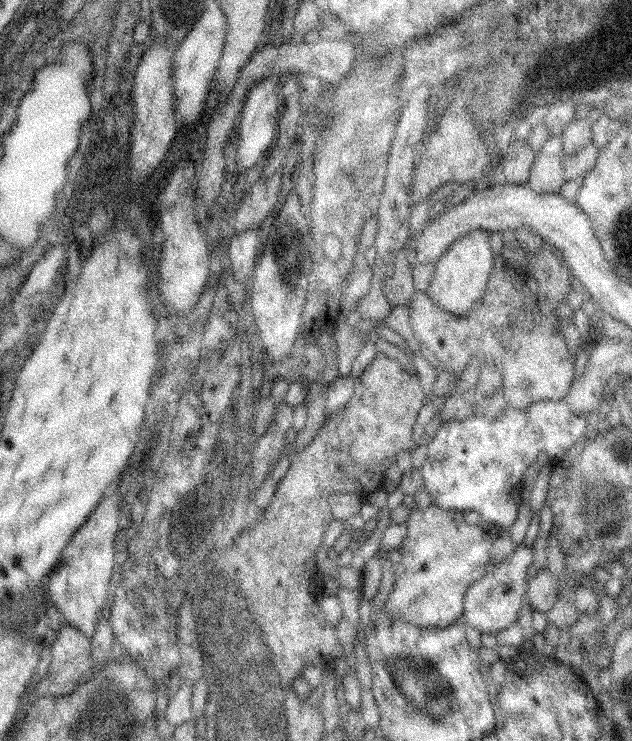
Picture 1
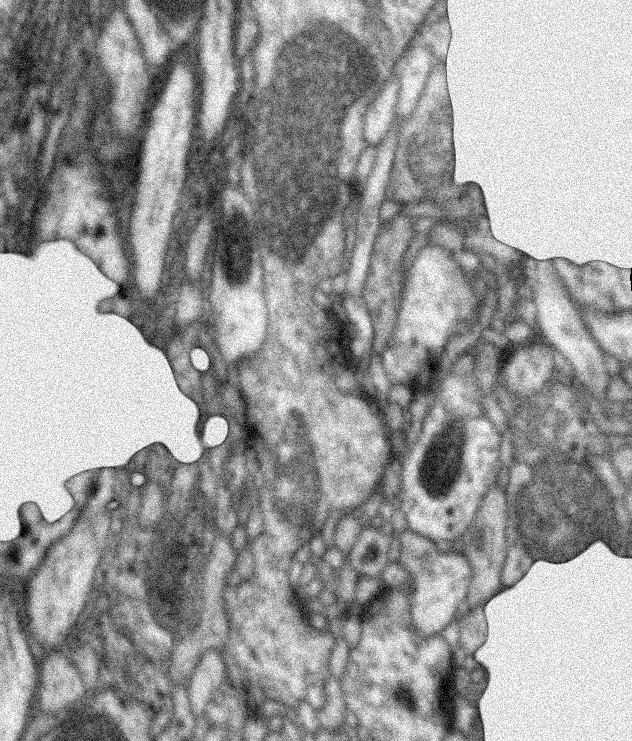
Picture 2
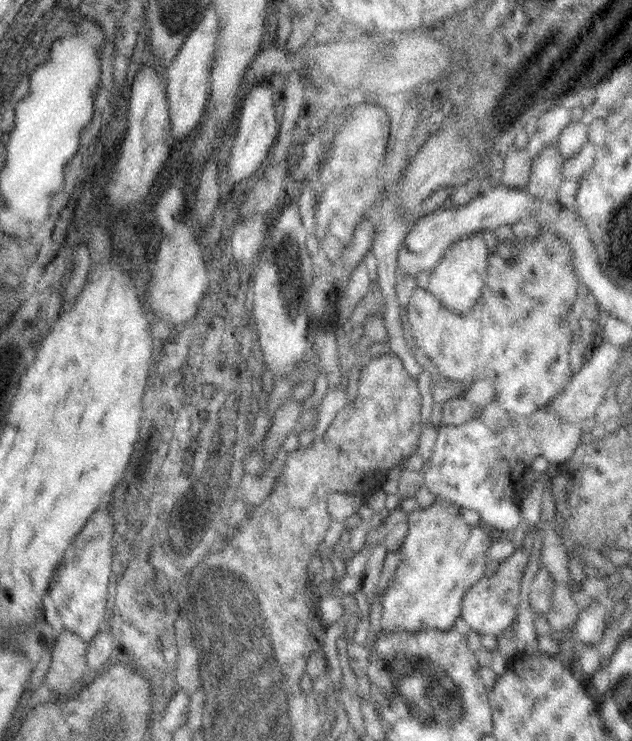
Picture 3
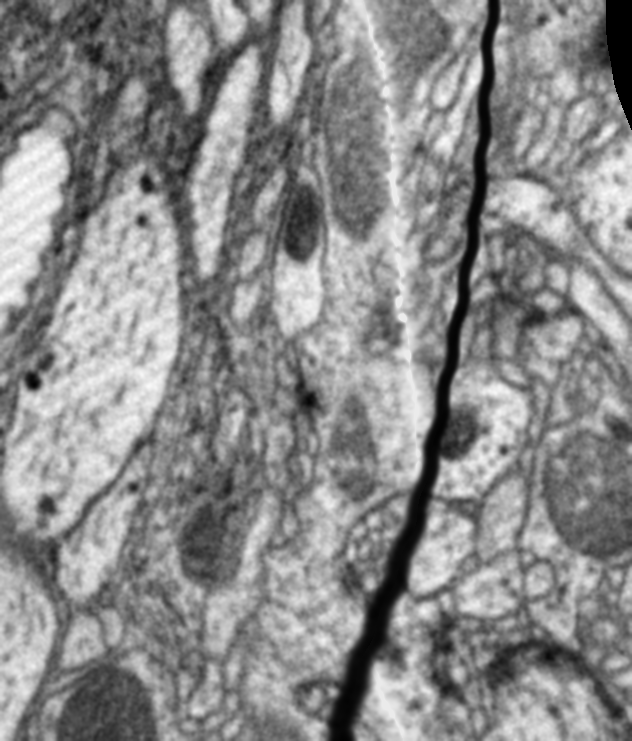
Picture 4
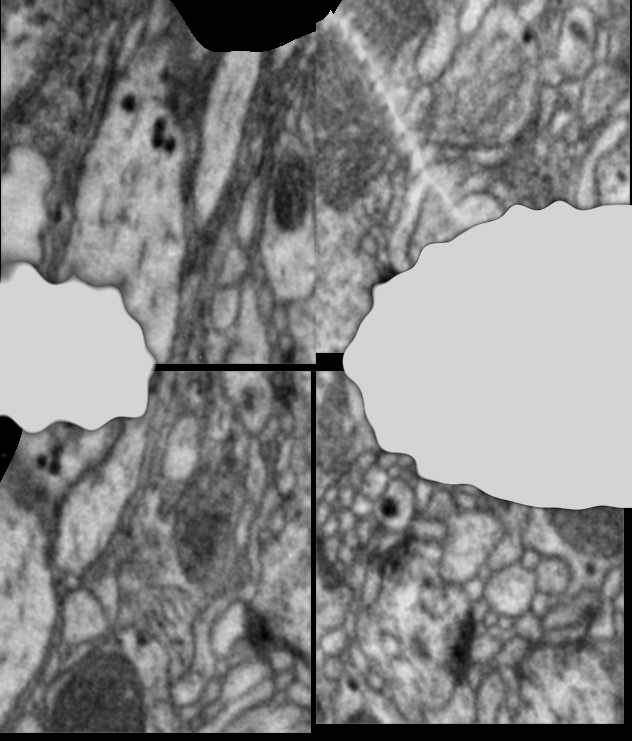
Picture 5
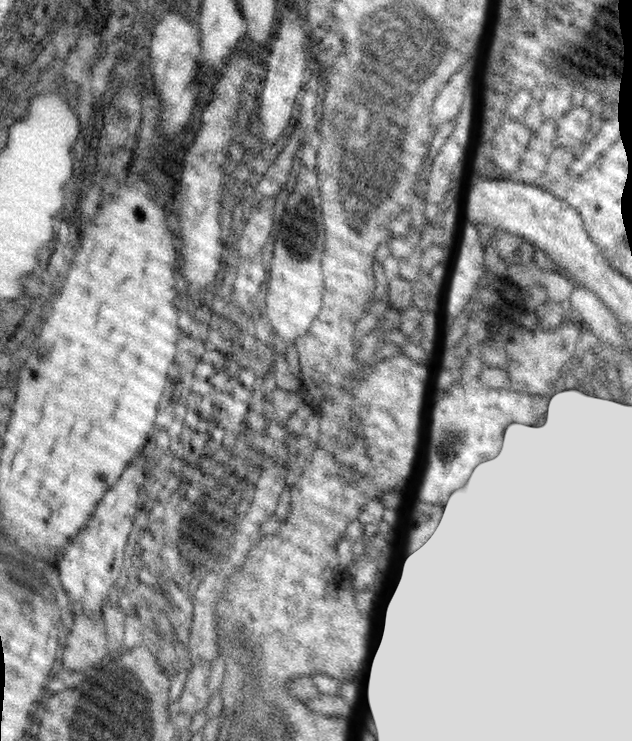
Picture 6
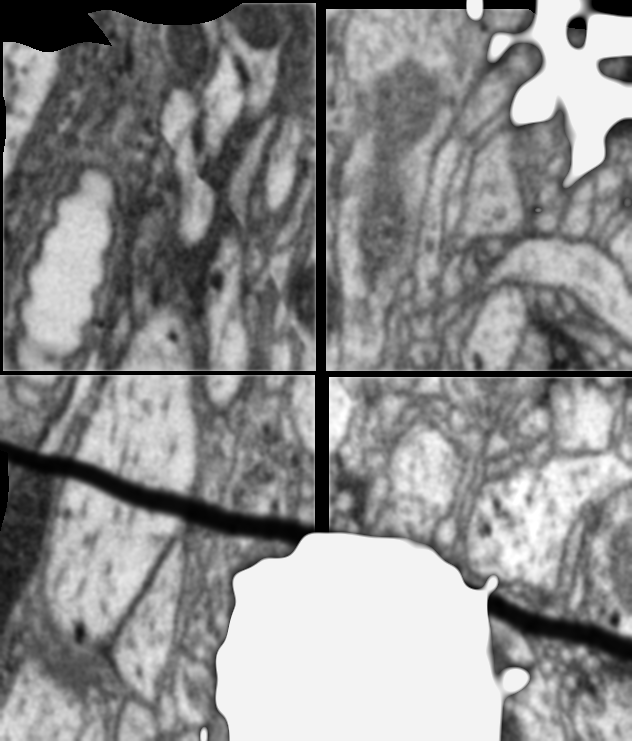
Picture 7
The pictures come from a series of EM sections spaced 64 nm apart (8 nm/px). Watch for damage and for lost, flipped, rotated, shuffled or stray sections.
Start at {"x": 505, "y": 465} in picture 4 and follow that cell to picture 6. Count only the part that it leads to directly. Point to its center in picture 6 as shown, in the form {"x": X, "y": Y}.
{"x": 456, "y": 451}

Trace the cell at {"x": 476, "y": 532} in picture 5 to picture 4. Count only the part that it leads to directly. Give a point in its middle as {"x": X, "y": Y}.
{"x": 429, "y": 538}

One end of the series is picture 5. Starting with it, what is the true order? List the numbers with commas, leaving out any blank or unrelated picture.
5, 2, 4, 6, 7, 1, 3

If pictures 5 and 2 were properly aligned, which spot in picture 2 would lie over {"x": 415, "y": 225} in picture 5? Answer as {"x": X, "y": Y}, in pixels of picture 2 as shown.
{"x": 365, "y": 273}

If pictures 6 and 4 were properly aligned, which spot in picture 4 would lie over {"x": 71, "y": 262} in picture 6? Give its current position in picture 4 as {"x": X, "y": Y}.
{"x": 73, "y": 269}

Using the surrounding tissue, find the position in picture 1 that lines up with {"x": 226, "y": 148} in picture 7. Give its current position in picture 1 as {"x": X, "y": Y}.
{"x": 208, "y": 87}

